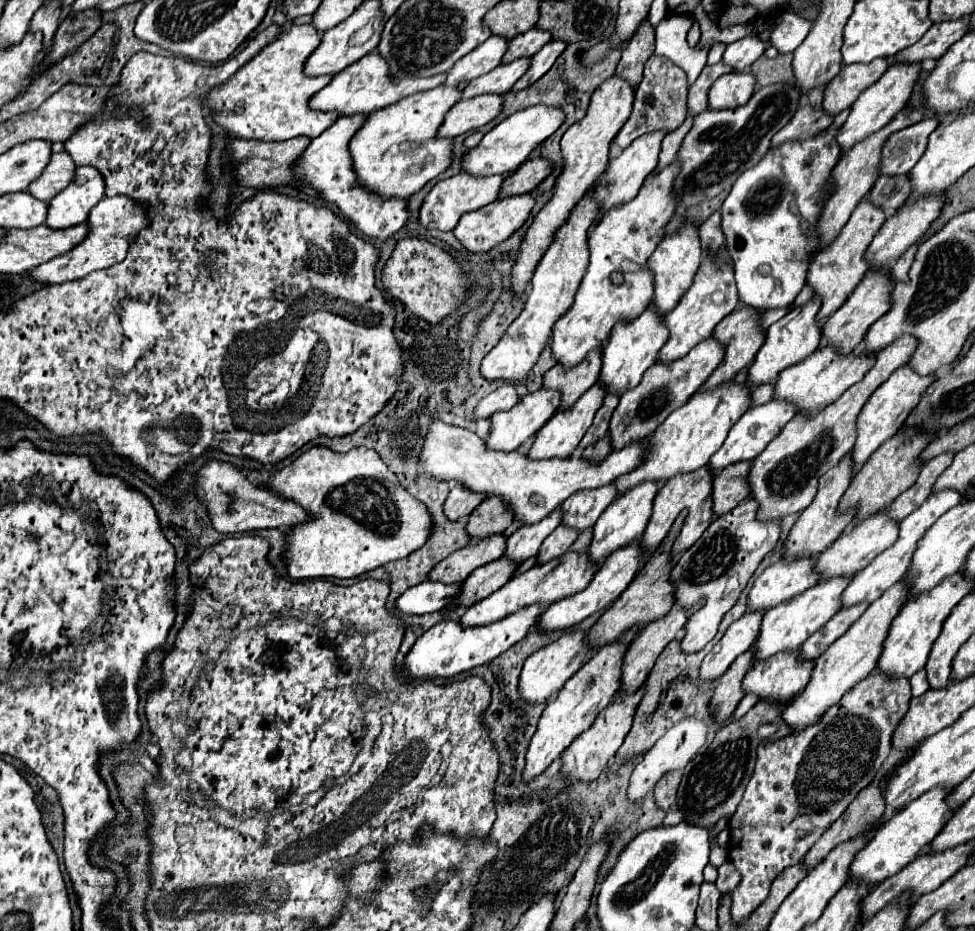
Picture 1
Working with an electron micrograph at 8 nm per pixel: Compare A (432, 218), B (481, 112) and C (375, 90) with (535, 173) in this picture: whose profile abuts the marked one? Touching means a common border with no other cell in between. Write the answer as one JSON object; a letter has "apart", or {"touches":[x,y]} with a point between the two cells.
{"A":{"touches":[502,186]},"B":"apart","C":"apart"}

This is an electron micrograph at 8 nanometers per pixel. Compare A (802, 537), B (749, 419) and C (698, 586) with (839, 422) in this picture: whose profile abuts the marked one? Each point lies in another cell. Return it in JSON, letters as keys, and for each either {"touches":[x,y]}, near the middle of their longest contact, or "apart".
{"A":{"touches":[818,482]},"B":{"touches":[775,436]},"C":{"touches":[758,510]}}

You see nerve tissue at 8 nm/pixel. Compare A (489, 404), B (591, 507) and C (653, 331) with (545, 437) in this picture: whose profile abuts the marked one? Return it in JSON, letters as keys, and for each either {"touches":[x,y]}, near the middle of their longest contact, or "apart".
{"A":"apart","B":"apart","C":{"touches":[603,386]}}

